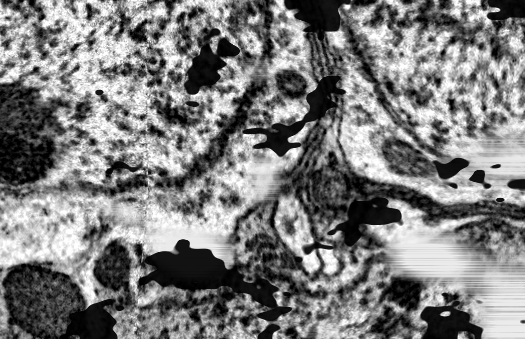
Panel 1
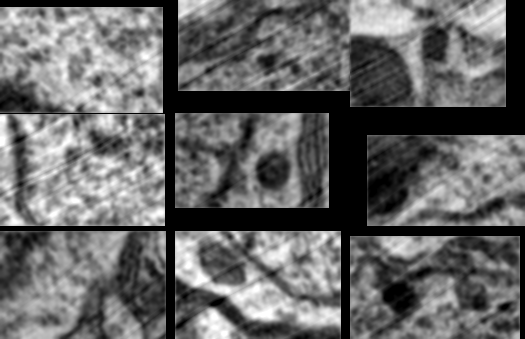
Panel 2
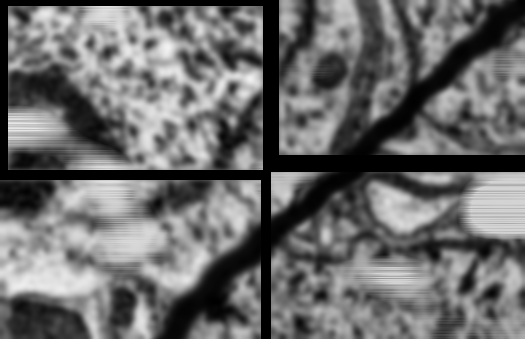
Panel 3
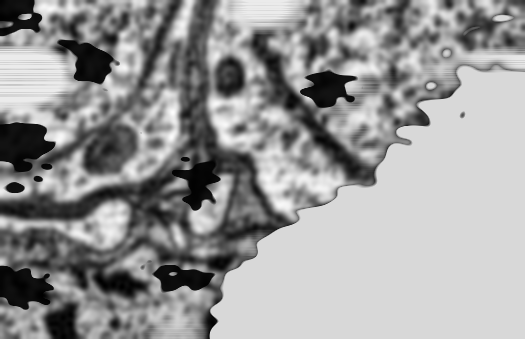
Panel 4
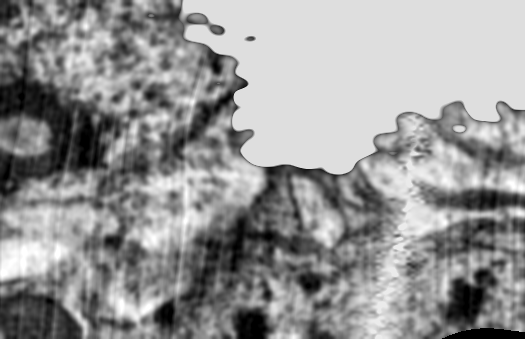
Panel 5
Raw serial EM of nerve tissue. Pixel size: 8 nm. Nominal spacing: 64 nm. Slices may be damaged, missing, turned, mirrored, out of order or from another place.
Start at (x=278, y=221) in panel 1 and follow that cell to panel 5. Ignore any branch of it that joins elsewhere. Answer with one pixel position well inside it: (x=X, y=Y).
(x=324, y=223)

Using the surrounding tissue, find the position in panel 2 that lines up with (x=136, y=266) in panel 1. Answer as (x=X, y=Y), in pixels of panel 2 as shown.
(x=464, y=45)

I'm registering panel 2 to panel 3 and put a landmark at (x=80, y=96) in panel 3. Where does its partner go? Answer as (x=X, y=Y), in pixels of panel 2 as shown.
(x=56, y=105)

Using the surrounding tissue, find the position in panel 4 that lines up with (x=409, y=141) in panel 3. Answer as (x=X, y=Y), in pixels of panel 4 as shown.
(x=91, y=174)

